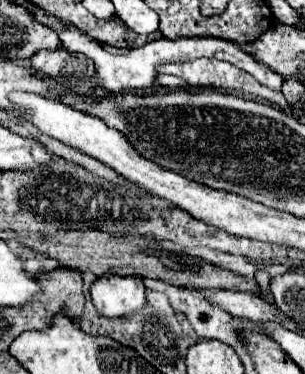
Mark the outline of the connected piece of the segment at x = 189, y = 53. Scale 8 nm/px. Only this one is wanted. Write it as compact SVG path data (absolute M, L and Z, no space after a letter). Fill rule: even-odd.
M79 32L79 44L81 44L81 50L93 50L95 54L95 70L97 70L97 78L99 78L99 84L103 84L103 88L111 94L125 94L125 92L139 92L139 90L149 90L153 88L155 84L155 76L157 76L157 70L155 66L157 64L167 64L167 62L175 62L175 60L195 60L195 58L201 58L201 56L207 56L207 58L217 58L217 60L225 60L225 62L231 62L231 64L237 64L241 70L249 72L251 76L255 76L259 82L263 82L267 88L271 90L281 90L281 84L283 84L283 78L279 74L275 74L269 66L265 66L263 62L255 62L255 58L241 46L237 44L231 44L227 40L219 40L219 38L211 38L211 36L199 36L199 38L177 38L177 40L167 40L167 38L161 38L161 40L153 40L153 42L147 42L145 46L141 48L131 48L129 52L121 54L121 56L115 56L115 54L109 54L101 48L101 44L97 40L93 40L91 36Z

